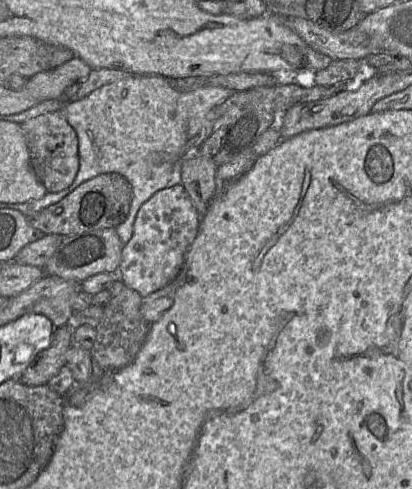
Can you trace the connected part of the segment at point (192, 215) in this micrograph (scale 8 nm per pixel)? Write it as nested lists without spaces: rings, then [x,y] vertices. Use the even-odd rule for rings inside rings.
[[[182,184],[154,194],[137,213],[132,238],[122,250],[119,280],[142,298],[171,283],[183,268],[185,253],[198,234],[200,219],[201,215]]]

